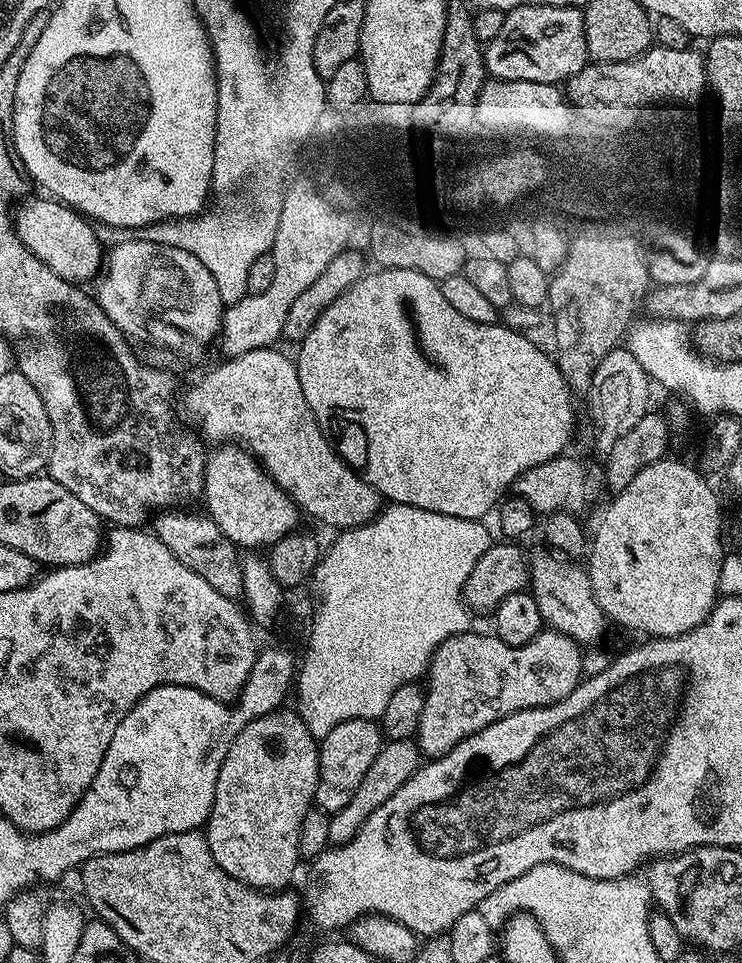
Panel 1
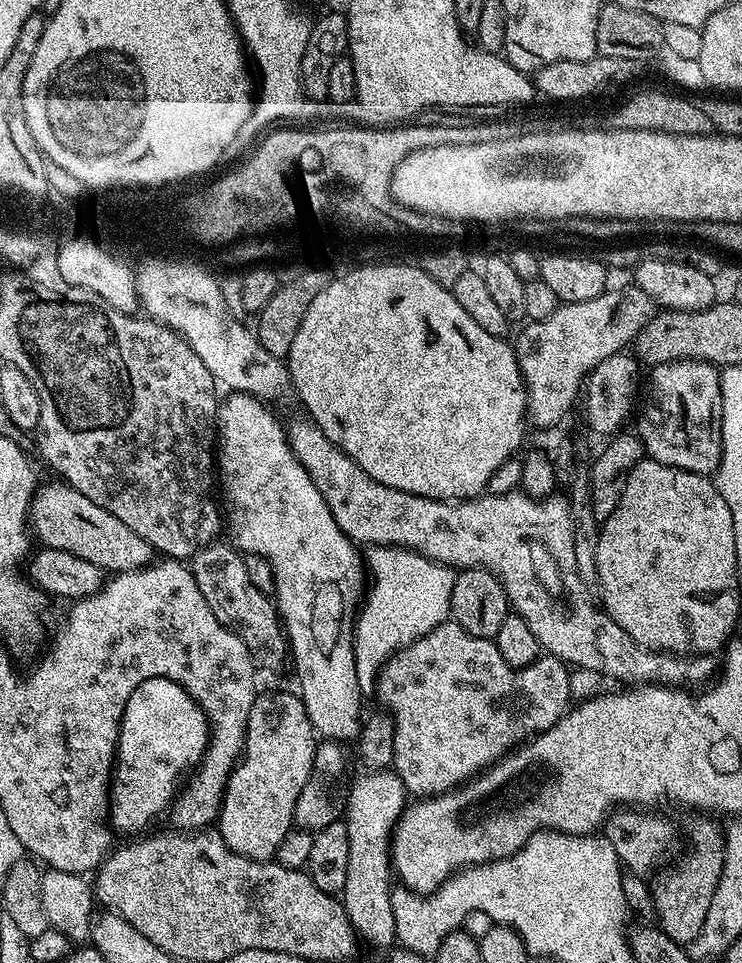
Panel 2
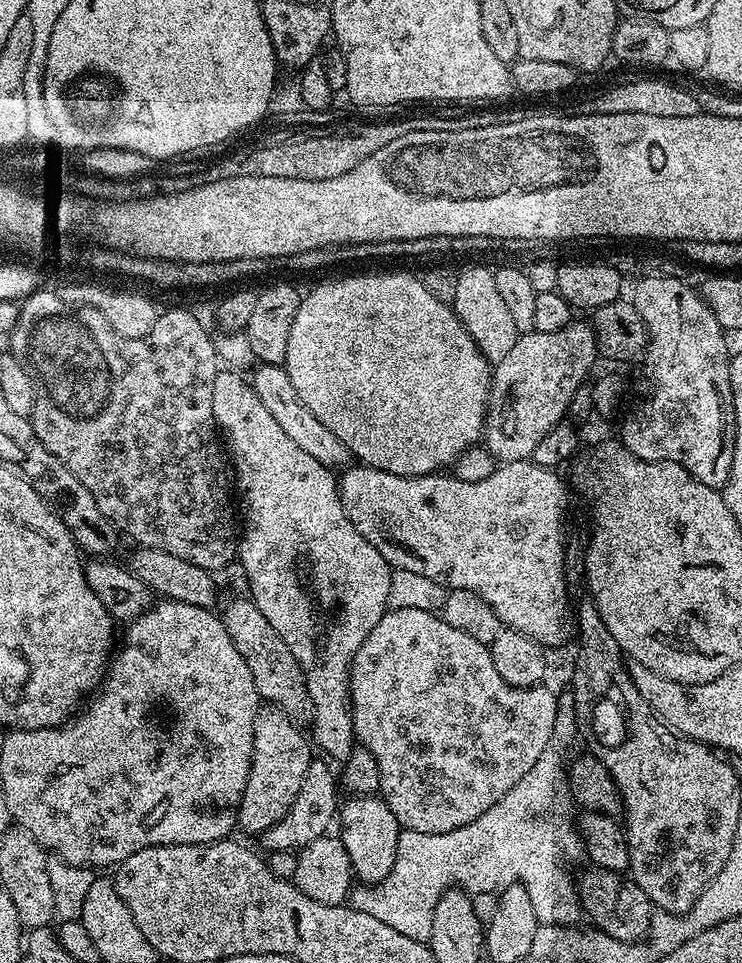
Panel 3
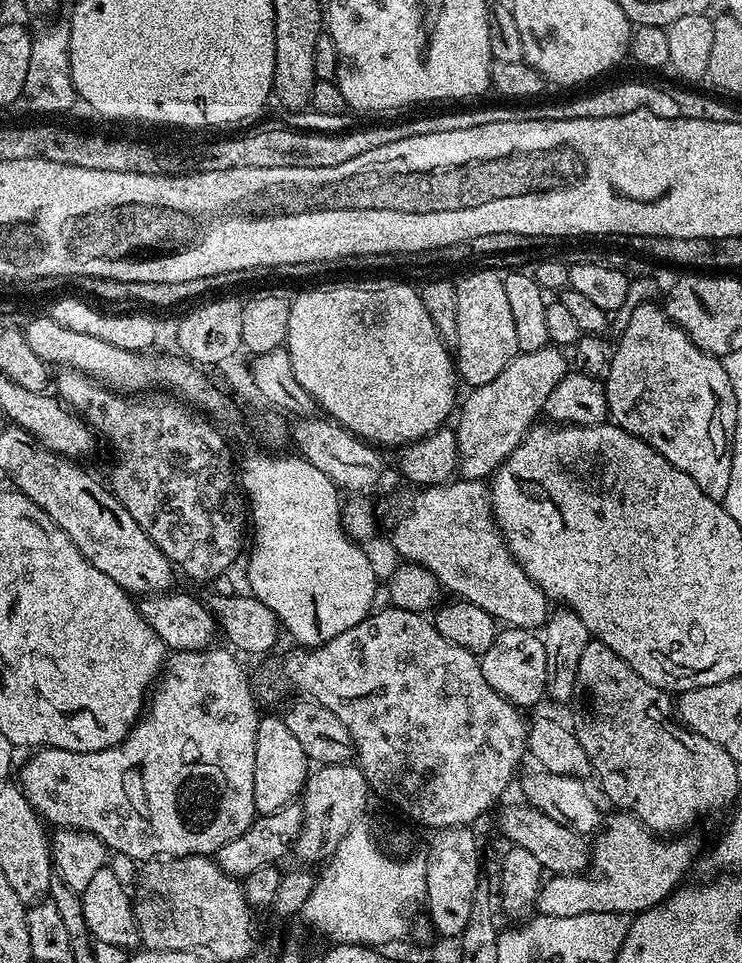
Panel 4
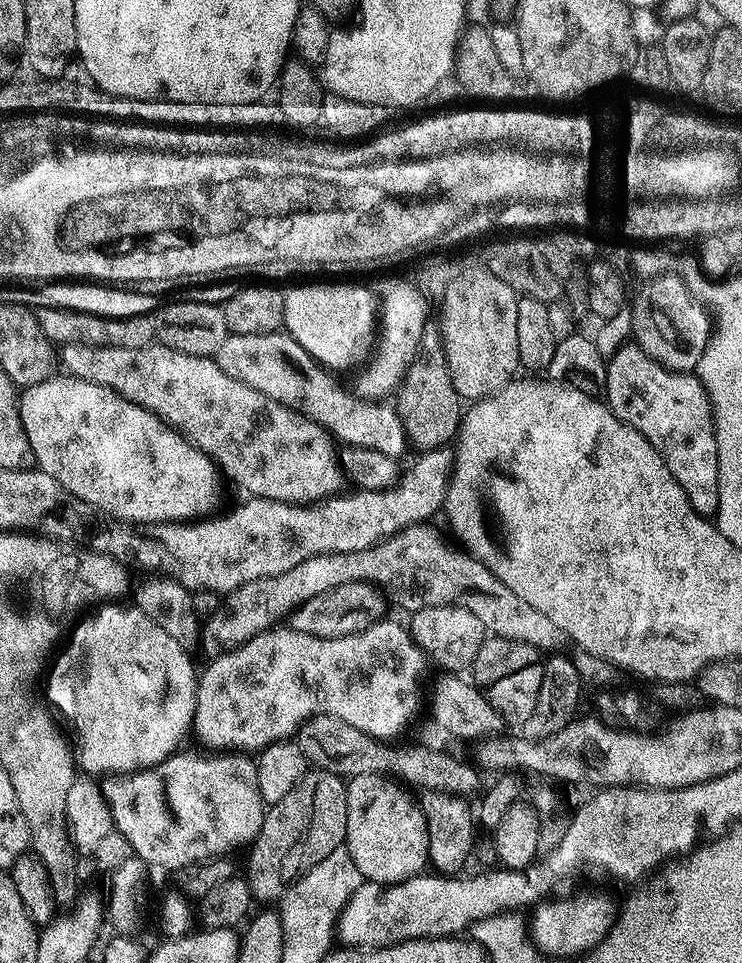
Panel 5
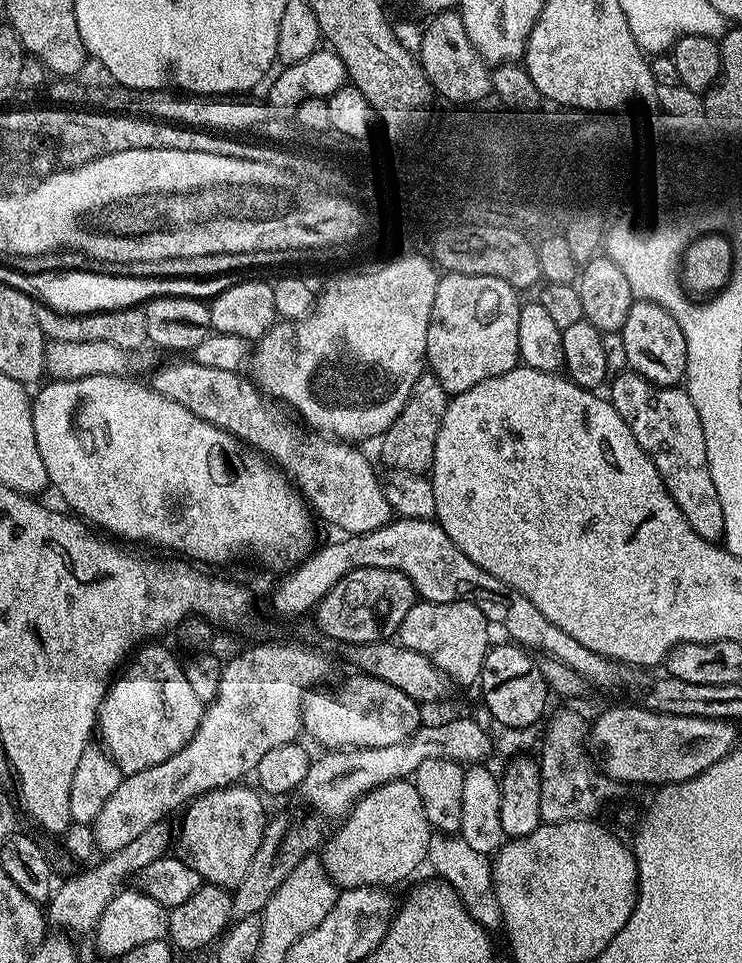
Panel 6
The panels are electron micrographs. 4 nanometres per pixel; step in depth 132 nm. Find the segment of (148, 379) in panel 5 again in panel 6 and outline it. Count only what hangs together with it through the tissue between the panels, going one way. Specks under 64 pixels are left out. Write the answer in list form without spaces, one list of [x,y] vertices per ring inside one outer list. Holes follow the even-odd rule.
[[[195,358],[177,360],[180,360],[177,364],[157,367],[150,387],[186,406],[186,410],[198,418],[237,436],[249,448],[283,469],[319,517],[321,515],[347,535],[370,533],[391,523],[394,513],[386,500],[381,477],[378,472],[376,476],[371,462],[356,449],[359,447],[320,434],[312,434],[304,444],[299,430],[288,421],[289,413],[261,392],[255,383],[239,380],[241,377],[230,370],[199,364]]]

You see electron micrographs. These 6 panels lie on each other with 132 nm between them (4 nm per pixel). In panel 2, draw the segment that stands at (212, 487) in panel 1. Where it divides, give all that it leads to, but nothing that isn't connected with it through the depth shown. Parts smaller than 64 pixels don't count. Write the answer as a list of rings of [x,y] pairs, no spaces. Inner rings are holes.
[[[236,392],[229,393],[226,396],[226,400],[224,399],[217,405],[217,413],[216,413],[216,425],[217,425],[217,435],[218,435],[218,468],[222,470],[222,474],[224,476],[224,488],[230,498],[230,506],[226,508],[226,532],[229,532],[232,537],[230,537],[231,543],[235,545],[237,549],[241,553],[247,554],[252,553],[254,555],[261,555],[262,558],[266,560],[273,568],[273,578],[276,583],[276,588],[274,591],[274,603],[276,606],[277,612],[280,614],[280,623],[284,626],[284,634],[288,637],[289,647],[290,647],[290,662],[296,666],[296,680],[300,683],[300,688],[298,687],[298,695],[300,701],[306,706],[306,714],[310,714],[310,722],[312,723],[312,727],[316,729],[317,737],[323,738],[325,740],[339,740],[341,742],[349,742],[348,740],[355,741],[360,734],[360,725],[362,723],[362,711],[360,712],[360,699],[362,699],[362,693],[360,691],[360,687],[358,686],[358,670],[354,666],[354,634],[352,631],[356,629],[356,613],[362,603],[362,597],[366,592],[366,560],[362,555],[361,549],[358,547],[355,540],[351,540],[348,535],[344,531],[340,529],[338,526],[338,522],[334,522],[334,514],[330,514],[330,506],[326,506],[325,499],[322,498],[321,492],[318,490],[316,486],[314,486],[313,479],[310,478],[309,474],[306,472],[305,467],[302,466],[300,462],[298,462],[298,458],[295,454],[293,454],[293,450],[291,446],[289,446],[287,433],[281,426],[278,424],[277,420],[272,416],[271,412],[266,409],[266,407],[261,401],[257,400],[256,397],[249,395],[245,392]]]

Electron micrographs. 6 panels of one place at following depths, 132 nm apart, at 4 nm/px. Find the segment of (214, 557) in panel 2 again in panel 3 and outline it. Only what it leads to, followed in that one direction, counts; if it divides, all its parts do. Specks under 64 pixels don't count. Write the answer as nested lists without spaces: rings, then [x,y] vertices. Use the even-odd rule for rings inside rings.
[[[247,595],[235,596],[224,604],[222,619],[226,626],[226,634],[230,634],[230,642],[234,642],[234,650],[242,654],[246,666],[250,670],[250,678],[254,678],[254,686],[258,690],[261,701],[271,702],[275,707],[284,709],[289,714],[296,714],[300,707],[308,704],[308,691],[302,675],[302,666],[298,666],[298,658],[290,654],[290,646],[282,642],[278,630],[270,626],[262,610]]]

